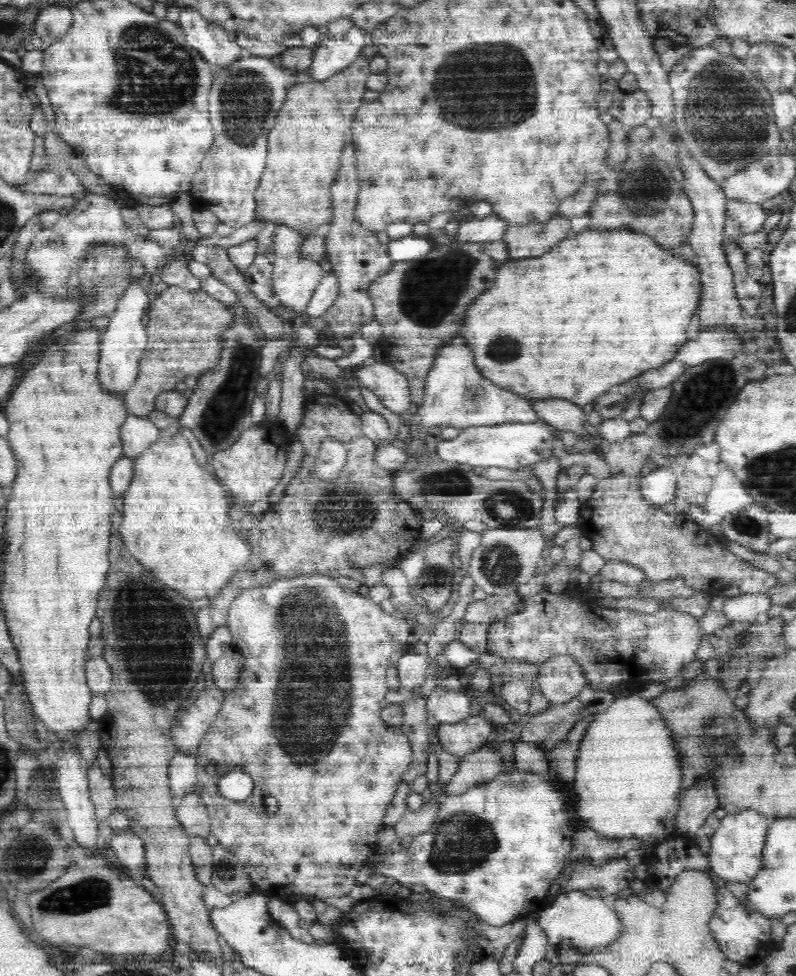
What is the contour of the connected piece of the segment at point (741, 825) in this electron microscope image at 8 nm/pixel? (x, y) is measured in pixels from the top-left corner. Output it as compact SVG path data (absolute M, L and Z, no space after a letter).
M752 809L727 814L710 838L709 860L712 873L724 882L738 882L749 886L764 868L764 847L768 828L773 821L772 816L764 816Z

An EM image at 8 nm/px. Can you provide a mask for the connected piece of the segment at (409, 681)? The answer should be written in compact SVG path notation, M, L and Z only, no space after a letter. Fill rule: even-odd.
M420 647L403 651L398 660L397 671L402 689L408 690L420 687L426 680L426 670L430 663L426 650ZM424 652L424 654L422 654Z

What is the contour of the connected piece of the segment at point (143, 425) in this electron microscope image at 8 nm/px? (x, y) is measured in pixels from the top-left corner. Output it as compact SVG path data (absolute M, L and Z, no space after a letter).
M130 415L122 425L120 434L123 442L122 456L134 459L160 438L160 429L148 417Z

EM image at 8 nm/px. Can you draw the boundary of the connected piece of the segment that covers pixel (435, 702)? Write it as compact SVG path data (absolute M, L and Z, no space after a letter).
M445 686L436 688L427 697L427 709L433 722L438 725L454 724L464 720L476 708L475 700L464 692L454 692Z

